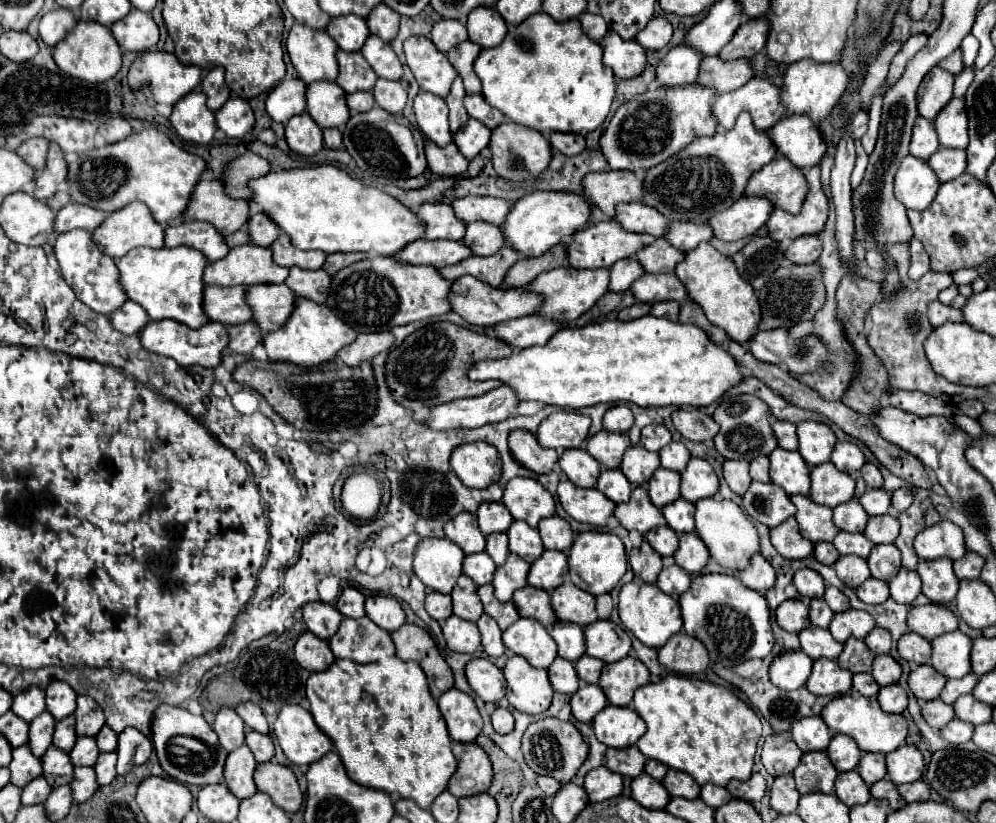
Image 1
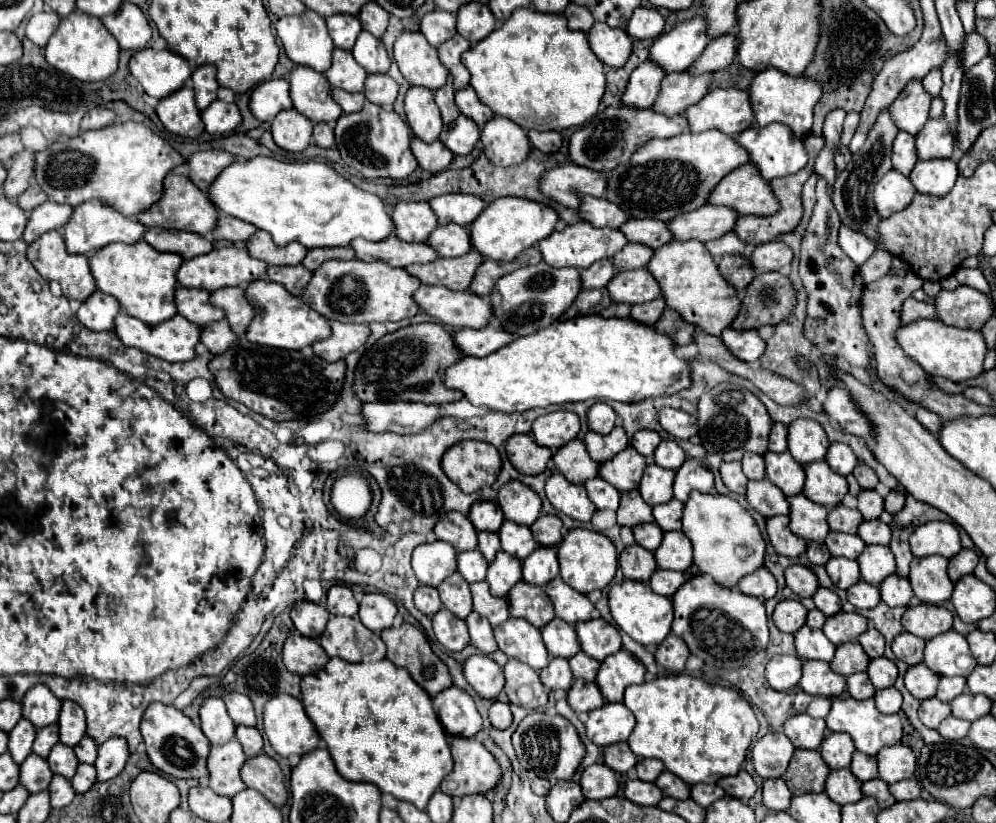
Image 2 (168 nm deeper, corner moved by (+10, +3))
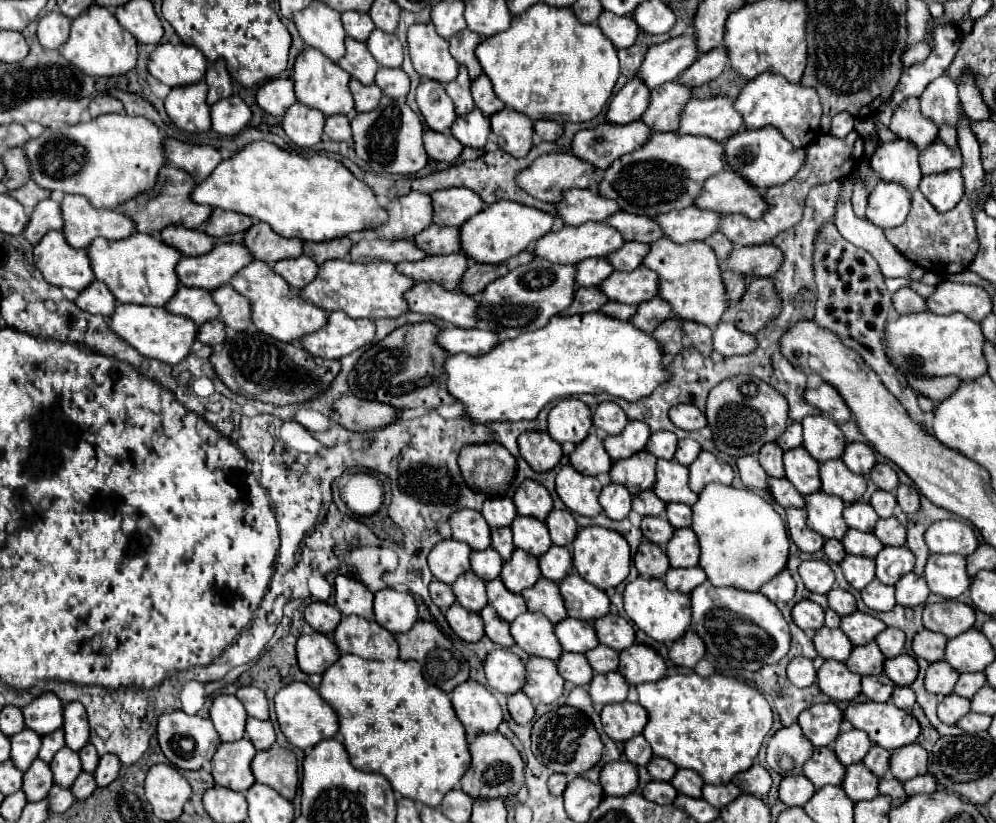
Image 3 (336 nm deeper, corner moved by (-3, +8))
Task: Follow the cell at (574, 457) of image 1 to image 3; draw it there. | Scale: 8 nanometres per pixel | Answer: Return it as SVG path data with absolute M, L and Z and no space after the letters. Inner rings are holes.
M589 434L583 442L579 442L573 450L573 454L569 456L571 466L575 470L579 470L581 474L587 476L597 476L601 472L609 472L611 470L611 458L603 448L601 438L597 438L595 434ZM609 460L609 464L607 464Z

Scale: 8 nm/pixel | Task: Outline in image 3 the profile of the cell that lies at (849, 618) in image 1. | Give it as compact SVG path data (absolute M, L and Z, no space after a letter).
M853 612L849 616L841 618L841 630L847 634L847 638L851 640L853 646L863 646L871 640L875 640L875 636L879 632L883 632L887 626L883 626L883 622L879 622L879 618L871 616L871 614L863 614L863 612Z

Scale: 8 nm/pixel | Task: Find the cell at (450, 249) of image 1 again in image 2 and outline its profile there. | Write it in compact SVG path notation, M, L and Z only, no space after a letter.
M396 235L386 237L384 241L372 243L366 239L354 239L350 243L356 251L356 259L360 261L384 261L390 267L406 267L412 263L430 263L438 257L438 253L424 243L406 243Z

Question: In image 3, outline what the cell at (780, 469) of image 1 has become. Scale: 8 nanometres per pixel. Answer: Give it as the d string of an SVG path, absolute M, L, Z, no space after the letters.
M803 446L795 450L787 450L783 454L785 464L785 478L799 490L799 494L811 494L821 488L819 480L819 462L807 454Z

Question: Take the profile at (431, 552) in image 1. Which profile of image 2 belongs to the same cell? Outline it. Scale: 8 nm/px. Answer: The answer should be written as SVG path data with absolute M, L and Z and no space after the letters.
M444 541L418 545L412 553L412 569L422 585L438 587L456 571L456 551Z

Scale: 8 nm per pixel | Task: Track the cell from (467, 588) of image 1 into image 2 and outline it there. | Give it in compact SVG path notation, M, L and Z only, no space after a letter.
M460 573L450 575L440 587L438 587L442 605L456 615L458 619L466 619L472 611L472 595L468 589L468 583L462 579Z

